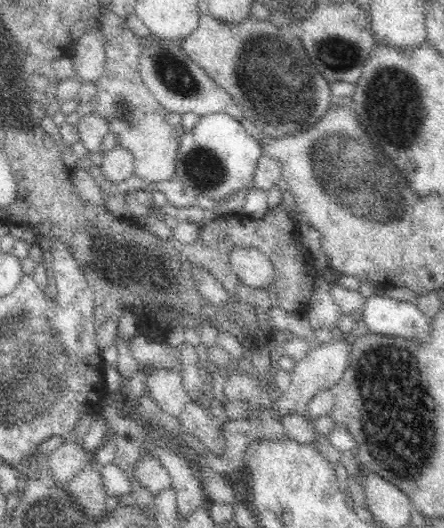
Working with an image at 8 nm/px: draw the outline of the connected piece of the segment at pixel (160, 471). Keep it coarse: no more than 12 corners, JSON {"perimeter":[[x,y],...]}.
{"perimeter":[[144,452],[133,469],[140,486],[154,496],[173,489],[169,471]]}

